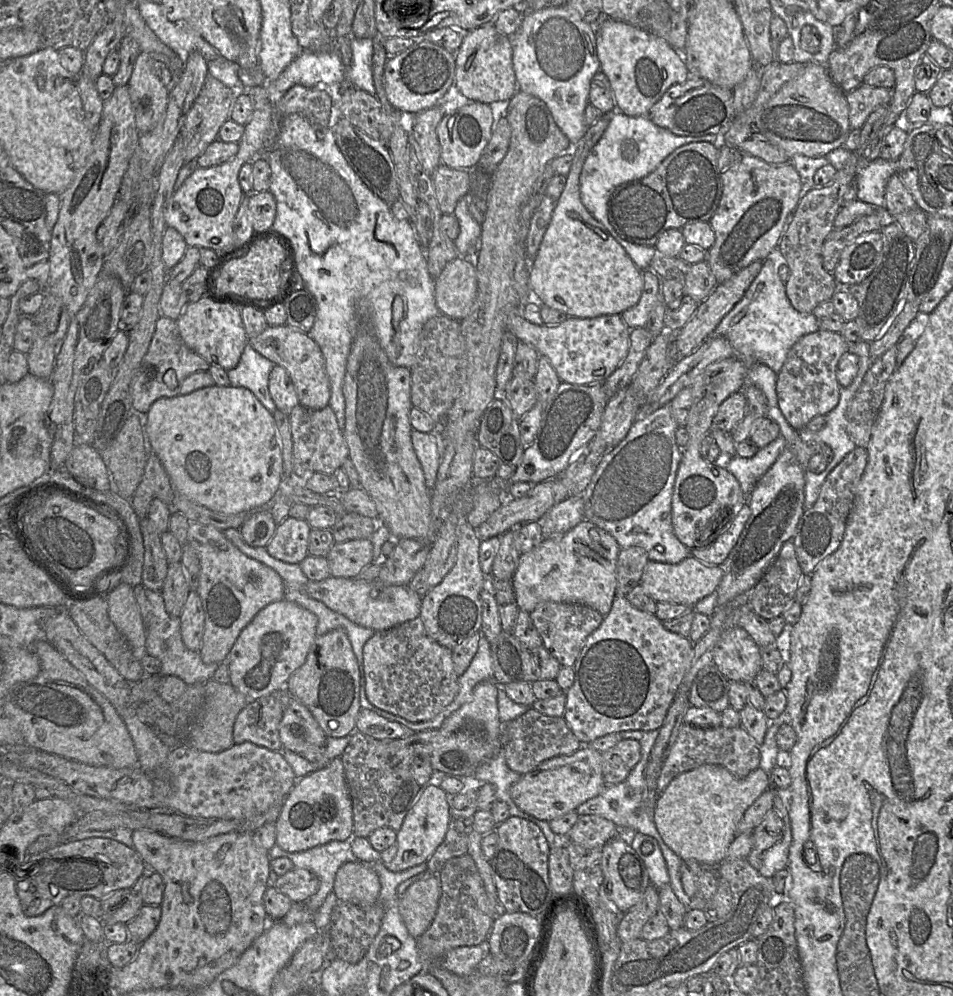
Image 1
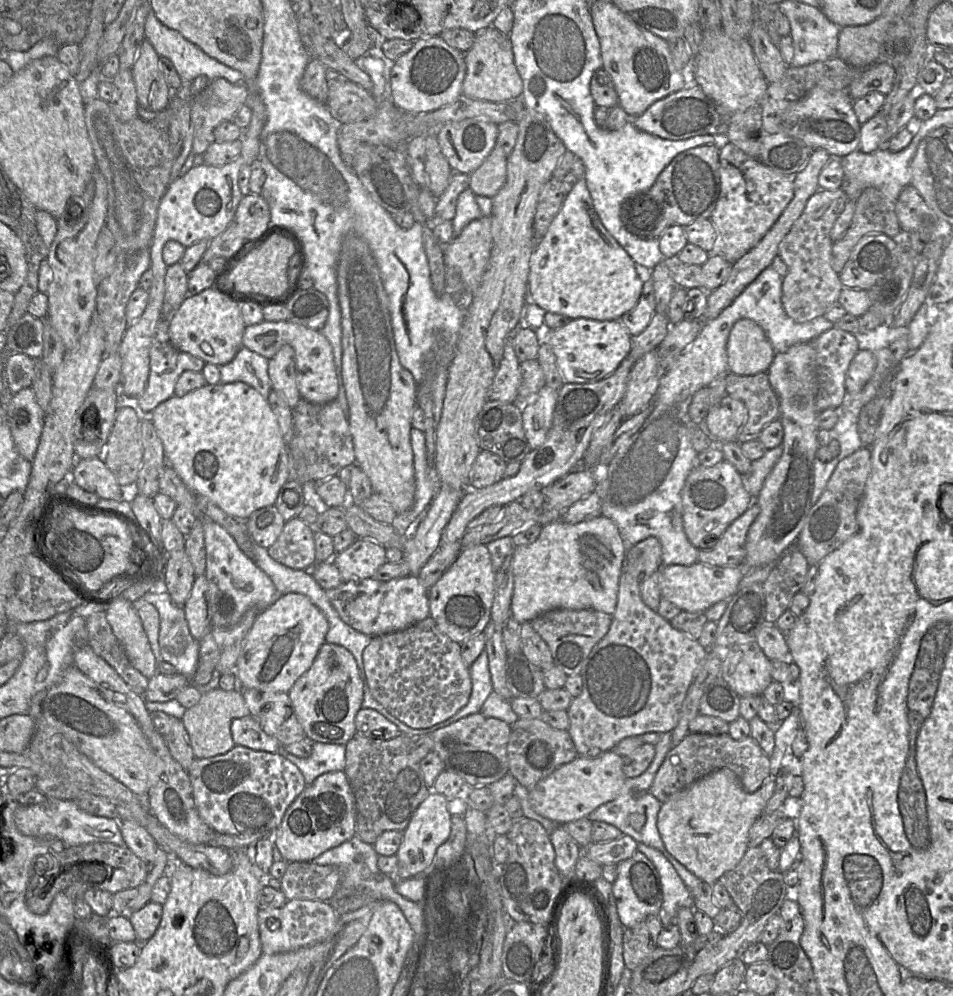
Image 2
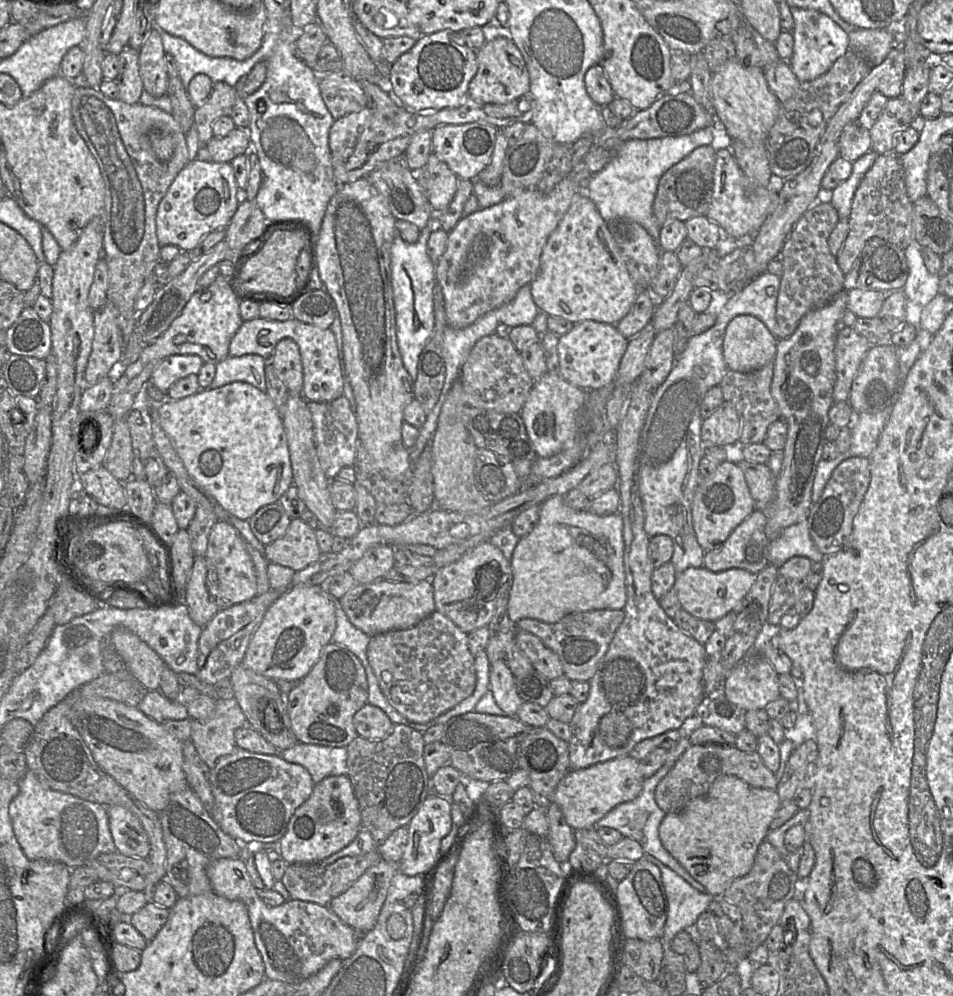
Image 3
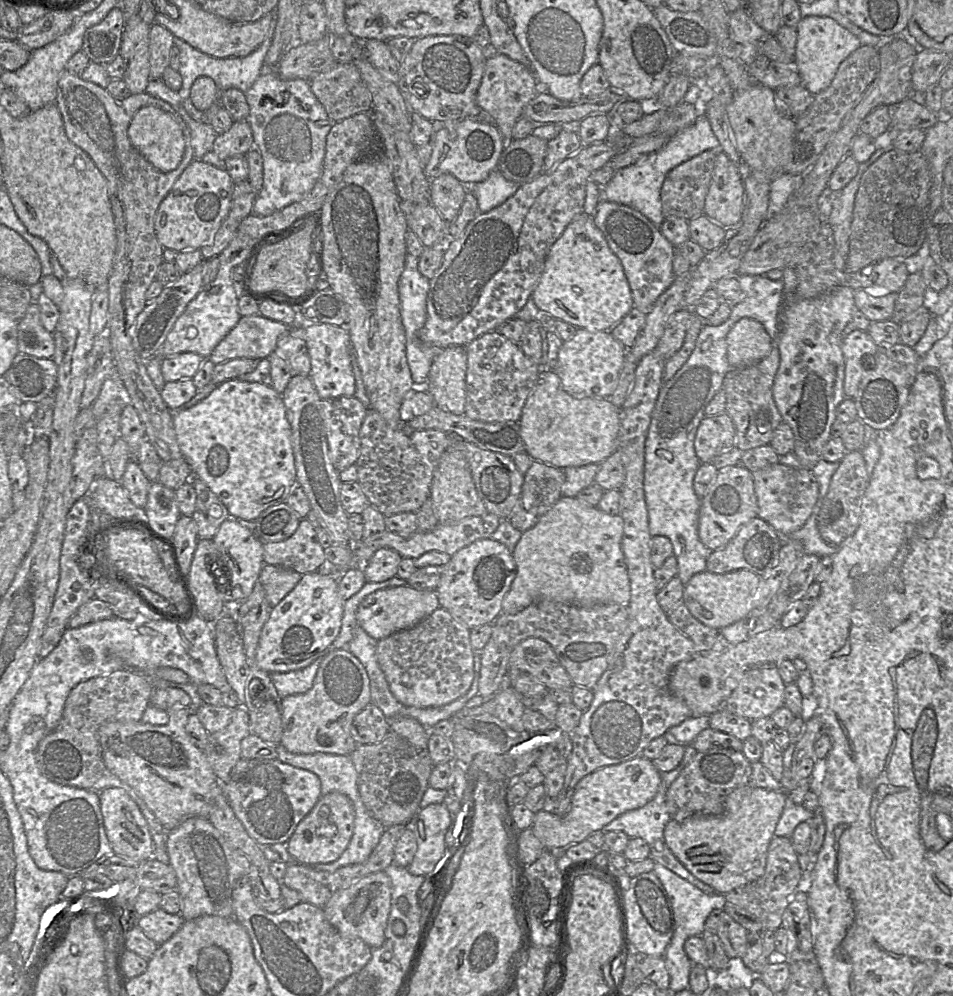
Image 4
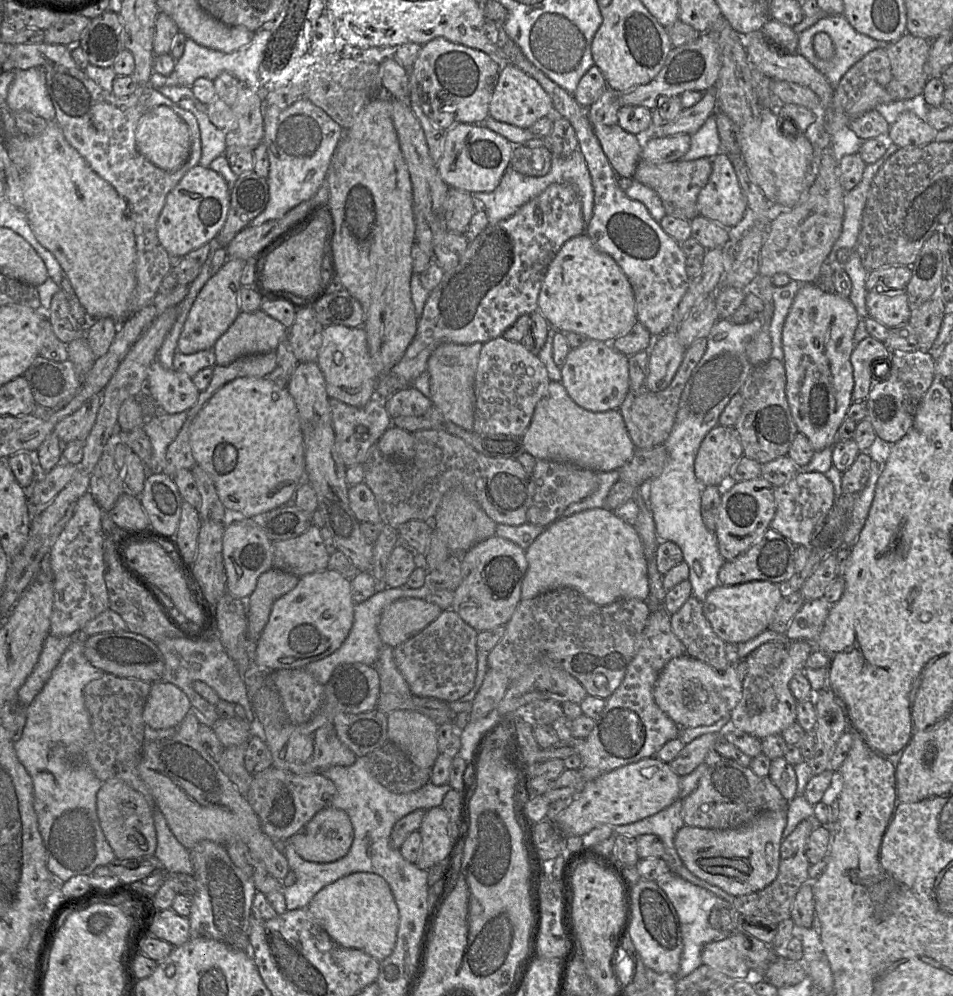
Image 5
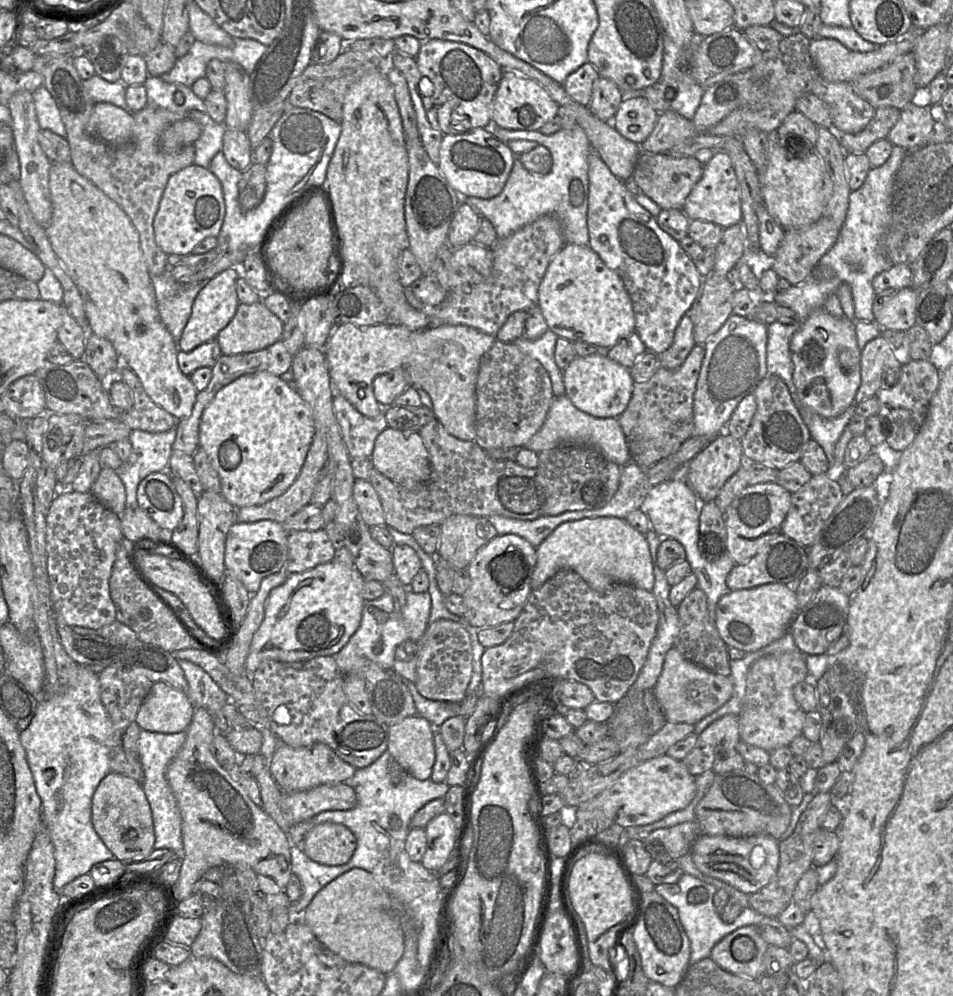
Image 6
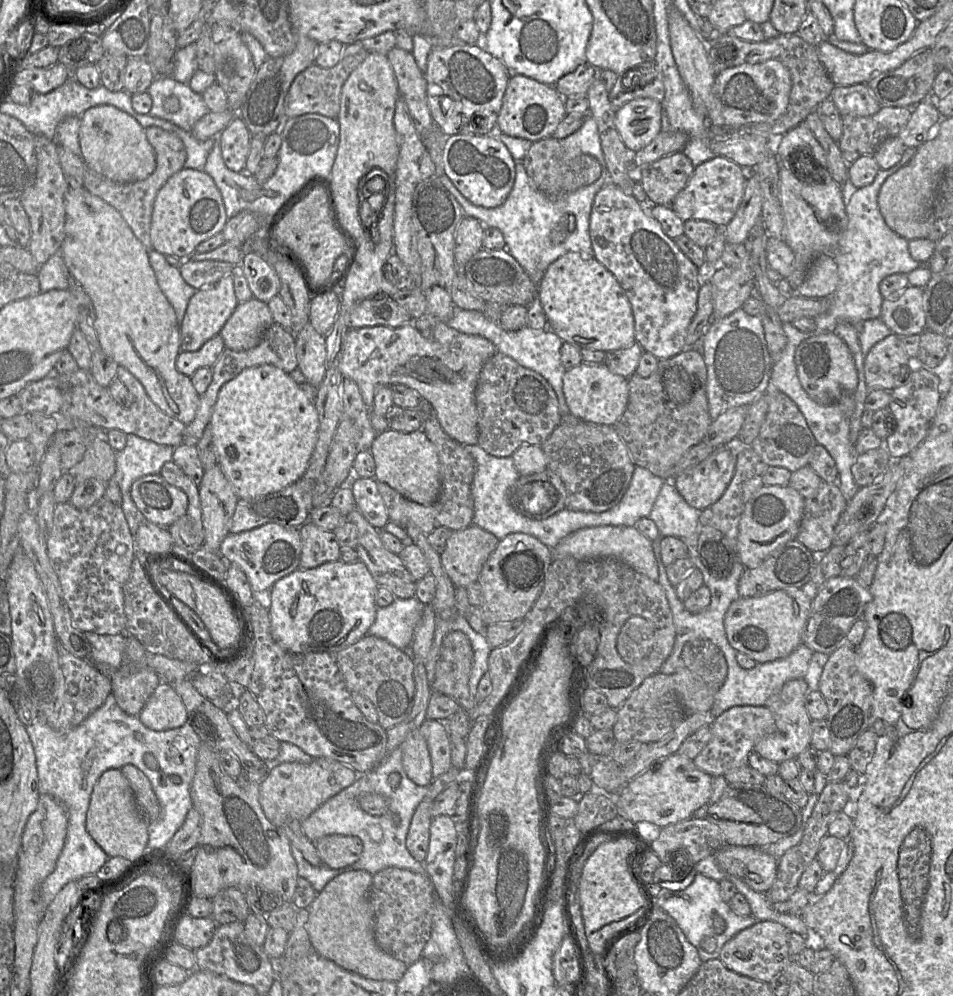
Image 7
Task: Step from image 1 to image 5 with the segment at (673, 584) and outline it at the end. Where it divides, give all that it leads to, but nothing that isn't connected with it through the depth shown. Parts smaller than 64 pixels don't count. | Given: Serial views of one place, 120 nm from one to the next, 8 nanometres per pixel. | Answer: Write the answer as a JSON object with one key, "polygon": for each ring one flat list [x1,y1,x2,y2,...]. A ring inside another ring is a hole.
{"polygon":[[754,580,736,585,718,585,703,601,703,613,714,632,725,642,746,642,768,629,783,599,781,585,766,580]]}

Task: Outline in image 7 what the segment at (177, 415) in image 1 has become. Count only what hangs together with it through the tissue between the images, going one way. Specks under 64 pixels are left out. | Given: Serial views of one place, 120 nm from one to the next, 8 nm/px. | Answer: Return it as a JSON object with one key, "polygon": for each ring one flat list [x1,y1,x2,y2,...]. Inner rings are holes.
{"polygon":[[265,364,244,369,234,379,228,381,221,387,216,403,213,407,210,422,207,426,212,432,213,442,217,453,217,464,220,466,226,479,231,484,235,494,239,499,251,499,280,491,293,484,303,476,317,442,319,418,314,401,308,398,300,386,291,378,291,376,274,365]]}

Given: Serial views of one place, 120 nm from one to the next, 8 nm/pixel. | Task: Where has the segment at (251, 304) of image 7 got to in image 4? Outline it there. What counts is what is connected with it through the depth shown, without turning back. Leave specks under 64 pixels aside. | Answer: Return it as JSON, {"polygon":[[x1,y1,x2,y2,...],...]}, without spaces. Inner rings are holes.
{"polygon":[[260,313,242,316,208,359,217,365,236,358,267,358,276,349,279,338,291,327]]}

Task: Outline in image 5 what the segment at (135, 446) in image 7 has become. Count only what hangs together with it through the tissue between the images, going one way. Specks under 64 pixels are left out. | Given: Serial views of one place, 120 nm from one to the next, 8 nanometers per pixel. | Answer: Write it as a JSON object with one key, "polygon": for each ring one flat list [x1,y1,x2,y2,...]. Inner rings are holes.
{"polygon":[[158,407,152,418,146,418,142,428,152,444,152,457,147,464,148,473,163,472,168,446,177,437,188,417,188,411,169,414]]}

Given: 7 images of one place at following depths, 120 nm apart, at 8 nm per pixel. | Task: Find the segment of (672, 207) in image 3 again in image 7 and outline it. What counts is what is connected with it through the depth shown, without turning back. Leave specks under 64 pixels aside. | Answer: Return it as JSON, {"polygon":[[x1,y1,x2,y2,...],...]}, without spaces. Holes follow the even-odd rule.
{"polygon":[[680,151,636,169,648,199,656,205,670,206,688,183,694,168,690,159]]}

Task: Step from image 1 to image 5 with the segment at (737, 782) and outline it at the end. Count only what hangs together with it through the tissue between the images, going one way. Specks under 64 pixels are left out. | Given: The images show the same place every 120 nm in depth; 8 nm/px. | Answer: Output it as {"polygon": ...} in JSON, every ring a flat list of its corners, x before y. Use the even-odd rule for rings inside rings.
{"polygon":[[765,811,735,829,706,829,684,825,675,835,676,851,696,877,738,897,760,891,778,875,787,811]]}

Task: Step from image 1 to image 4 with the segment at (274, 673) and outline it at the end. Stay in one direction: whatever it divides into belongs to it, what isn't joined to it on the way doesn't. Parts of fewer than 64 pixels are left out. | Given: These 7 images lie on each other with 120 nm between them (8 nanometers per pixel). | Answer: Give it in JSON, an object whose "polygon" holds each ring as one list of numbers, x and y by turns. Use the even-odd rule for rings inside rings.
{"polygon":[[318,572,303,574,293,590,271,609,256,651,261,669,269,673,303,669,334,642,341,630,345,602,339,593,338,579]]}

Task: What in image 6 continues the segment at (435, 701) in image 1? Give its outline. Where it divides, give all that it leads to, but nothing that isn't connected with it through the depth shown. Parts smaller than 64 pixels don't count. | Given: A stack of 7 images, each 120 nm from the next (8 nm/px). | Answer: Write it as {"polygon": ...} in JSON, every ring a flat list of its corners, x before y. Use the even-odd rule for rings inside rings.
{"polygon":[[439,619,430,623,417,642,418,692,430,700,460,703,466,697,466,689,473,672,473,652,468,631,458,622]]}

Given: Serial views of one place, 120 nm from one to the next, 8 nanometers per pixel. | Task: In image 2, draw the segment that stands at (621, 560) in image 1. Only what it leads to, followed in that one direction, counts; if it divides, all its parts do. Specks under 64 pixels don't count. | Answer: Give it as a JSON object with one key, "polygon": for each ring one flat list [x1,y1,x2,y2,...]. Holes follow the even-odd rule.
{"polygon":[[649,537,633,547,627,547,623,571,631,574,640,584,662,566,662,546,656,537]]}

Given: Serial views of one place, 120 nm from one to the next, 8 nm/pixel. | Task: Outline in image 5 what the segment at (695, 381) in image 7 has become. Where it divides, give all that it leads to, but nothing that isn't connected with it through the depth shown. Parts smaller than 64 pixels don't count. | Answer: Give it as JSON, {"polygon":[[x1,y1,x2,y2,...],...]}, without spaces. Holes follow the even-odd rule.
{"polygon":[[700,338,685,351,682,363,671,383,664,390,652,392,646,387,638,390,629,390,619,407,629,436,636,448,649,449,662,445,669,437,673,428,679,407,682,391,694,368,706,351,707,338]]}

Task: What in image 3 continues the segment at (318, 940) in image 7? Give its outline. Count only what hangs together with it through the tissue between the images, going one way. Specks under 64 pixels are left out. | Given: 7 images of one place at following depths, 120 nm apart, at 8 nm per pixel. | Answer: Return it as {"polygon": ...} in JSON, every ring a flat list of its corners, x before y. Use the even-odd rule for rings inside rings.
{"polygon":[[382,859,378,864,368,868,345,892,333,898,329,904,330,909,359,935,365,935,376,925,391,880,397,871,398,864]]}

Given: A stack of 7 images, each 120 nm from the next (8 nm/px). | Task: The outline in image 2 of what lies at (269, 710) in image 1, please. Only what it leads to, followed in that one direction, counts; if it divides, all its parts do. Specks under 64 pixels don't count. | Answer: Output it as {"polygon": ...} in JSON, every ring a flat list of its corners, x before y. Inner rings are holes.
{"polygon":[[250,714,234,719,230,729,235,745,270,753,277,753,282,747,276,738,263,731,259,721]]}

